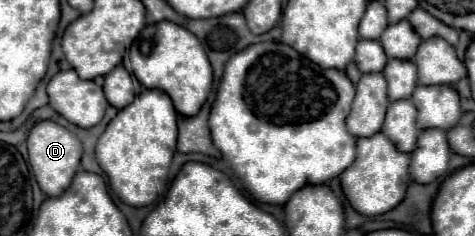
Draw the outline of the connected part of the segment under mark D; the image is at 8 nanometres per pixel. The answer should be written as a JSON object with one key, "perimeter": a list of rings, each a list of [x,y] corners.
{"perimeter":[[[42,120],[30,130],[28,154],[30,154],[32,172],[34,172],[36,180],[38,180],[38,186],[42,188],[42,192],[48,194],[48,196],[60,196],[70,186],[70,180],[74,178],[76,170],[80,168],[82,144],[64,126],[52,122],[52,120]]]}

